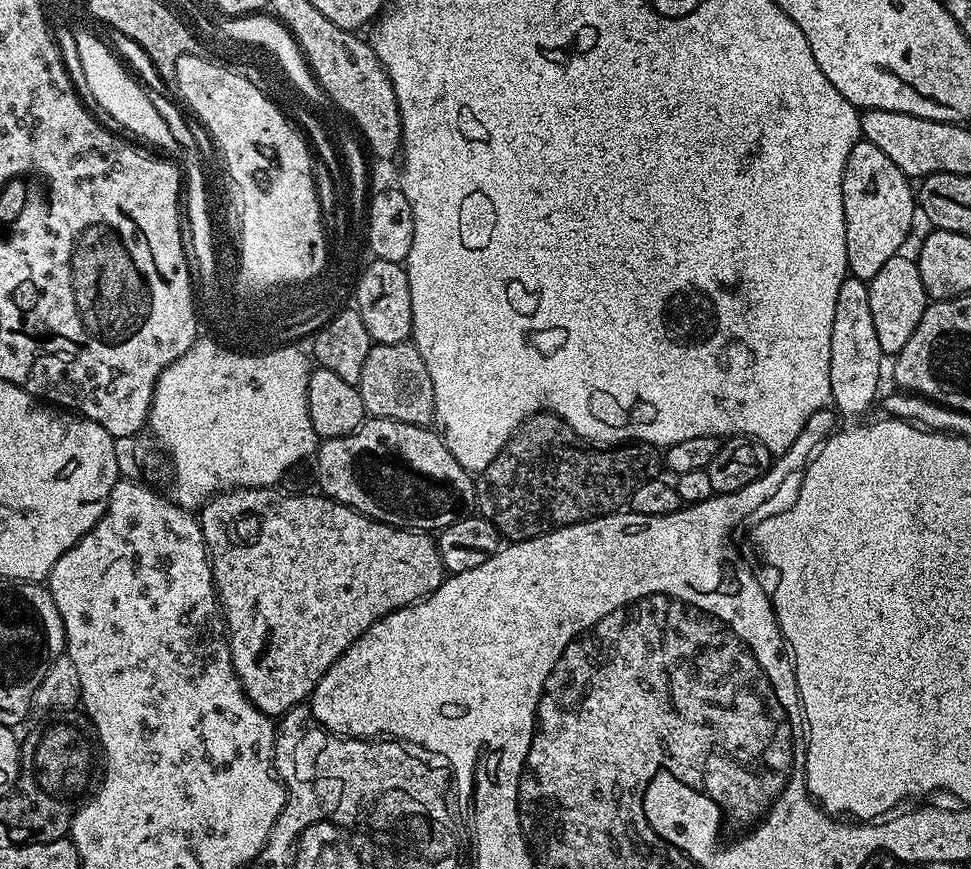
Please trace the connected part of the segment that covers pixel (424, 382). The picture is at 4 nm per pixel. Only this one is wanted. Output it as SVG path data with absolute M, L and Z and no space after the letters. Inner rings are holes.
M411 342L373 343L370 354L366 354L358 387L364 403L364 411L369 417L425 426L433 423L436 414L434 386L422 362L422 354L418 354L415 344Z

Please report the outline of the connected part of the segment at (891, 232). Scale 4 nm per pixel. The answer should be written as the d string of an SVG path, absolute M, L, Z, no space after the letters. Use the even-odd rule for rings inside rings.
M861 139L846 158L842 178L842 206L846 222L846 258L851 275L869 281L878 270L901 251L912 232L912 219L918 216L914 184L878 146Z

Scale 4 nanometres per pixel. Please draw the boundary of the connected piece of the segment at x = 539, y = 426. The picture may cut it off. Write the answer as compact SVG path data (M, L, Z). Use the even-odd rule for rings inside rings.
M551 410L528 417L509 438L506 446L502 446L494 462L490 462L490 466L486 466L486 470L475 477L476 508L479 515L485 516L500 531L501 537L509 541L529 540L543 536L546 532L554 532L557 528L568 528L584 520L610 516L627 505L628 497L634 494L638 486L661 475L662 456L657 445L624 442L614 454L592 452L592 448L584 448L584 444L580 444L580 440L568 432L563 420Z

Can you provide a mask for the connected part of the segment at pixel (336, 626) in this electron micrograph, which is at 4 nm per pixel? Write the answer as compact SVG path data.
M233 488L221 492L209 499L199 509L198 519L200 529L204 535L204 545L208 547L208 554L212 562L212 577L216 587L216 599L220 601L220 610L228 633L228 645L234 662L234 670L238 674L244 693L250 698L258 710L268 716L280 718L296 705L303 705L311 697L316 683L326 674L329 666L342 655L345 650L362 635L374 622L378 622L386 614L417 600L424 599L444 581L446 569L440 557L440 545L432 540L427 531L410 528L396 528L392 524L383 524L381 520L372 520L364 516L355 508L339 504L323 494L316 496L283 496L271 488Z

